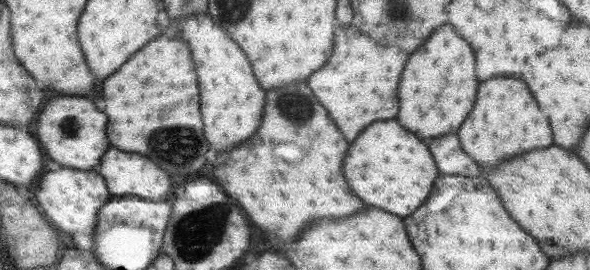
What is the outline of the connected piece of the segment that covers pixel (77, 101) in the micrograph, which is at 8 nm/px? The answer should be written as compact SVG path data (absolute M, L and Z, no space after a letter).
M57 96L51 98L49 104L37 116L35 134L44 145L46 154L53 162L61 164L59 167L74 168L77 170L97 169L101 156L109 148L107 134L107 116L95 110L95 104L83 96Z

